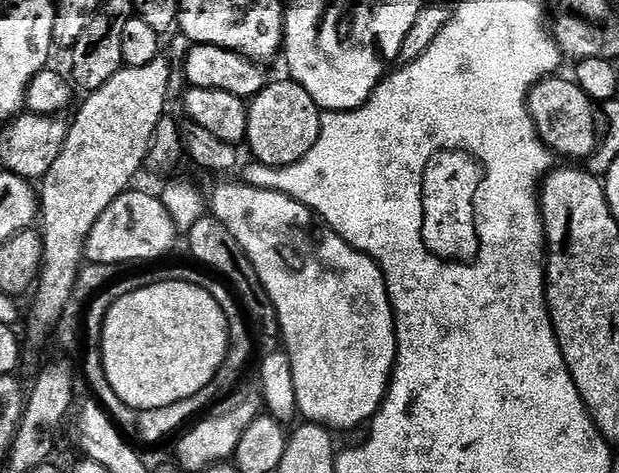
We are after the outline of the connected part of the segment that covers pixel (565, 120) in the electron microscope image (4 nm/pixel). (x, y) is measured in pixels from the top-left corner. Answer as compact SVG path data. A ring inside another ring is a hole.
M550 76L533 87L529 94L529 111L536 123L545 146L558 156L573 157L586 160L597 150L597 117L596 106L592 99L583 93L578 84L569 78ZM561 154L561 155L560 155Z

